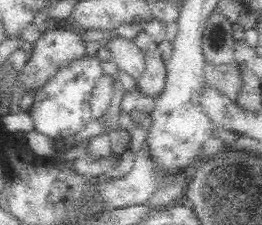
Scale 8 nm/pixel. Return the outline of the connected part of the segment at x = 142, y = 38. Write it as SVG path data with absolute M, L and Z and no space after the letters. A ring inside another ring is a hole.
M142 32L135 39L135 42L145 56L143 72L137 79L138 91L143 96L156 102L166 88L166 80L168 80L167 64L160 52L157 51L156 42L148 34Z

